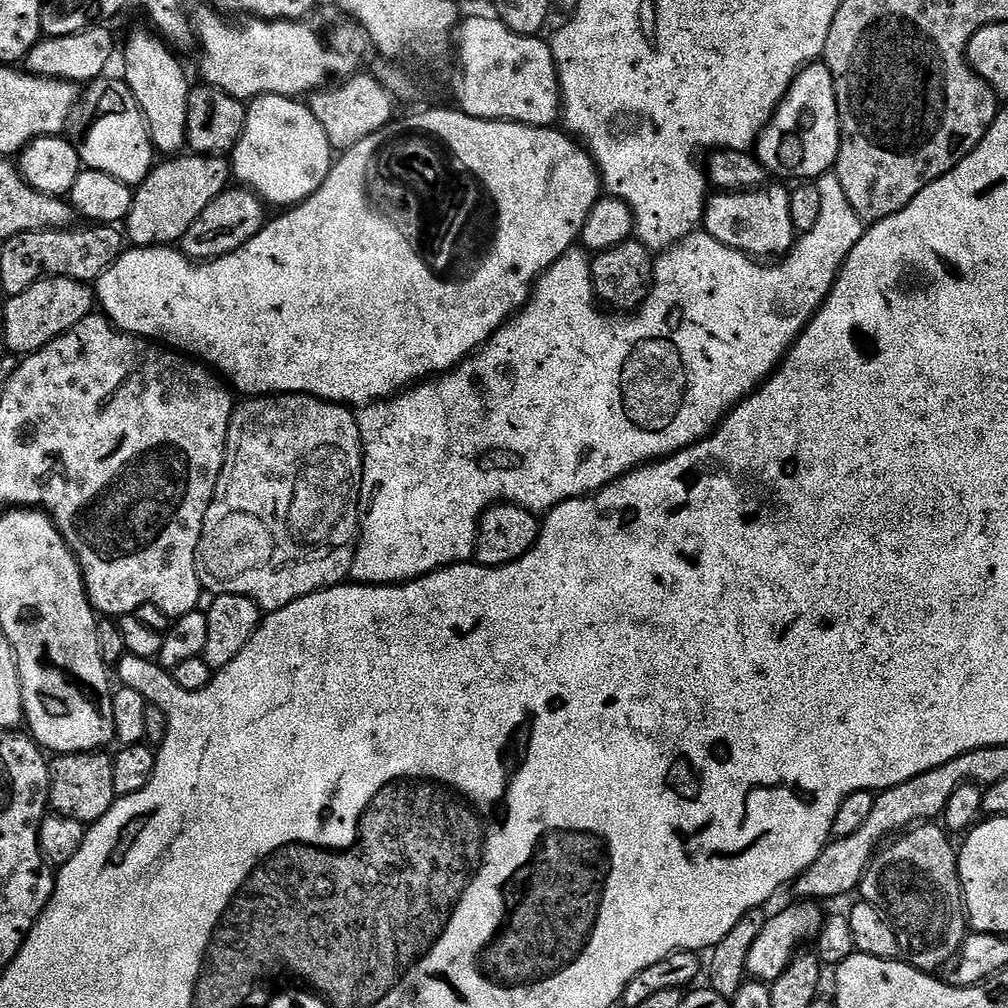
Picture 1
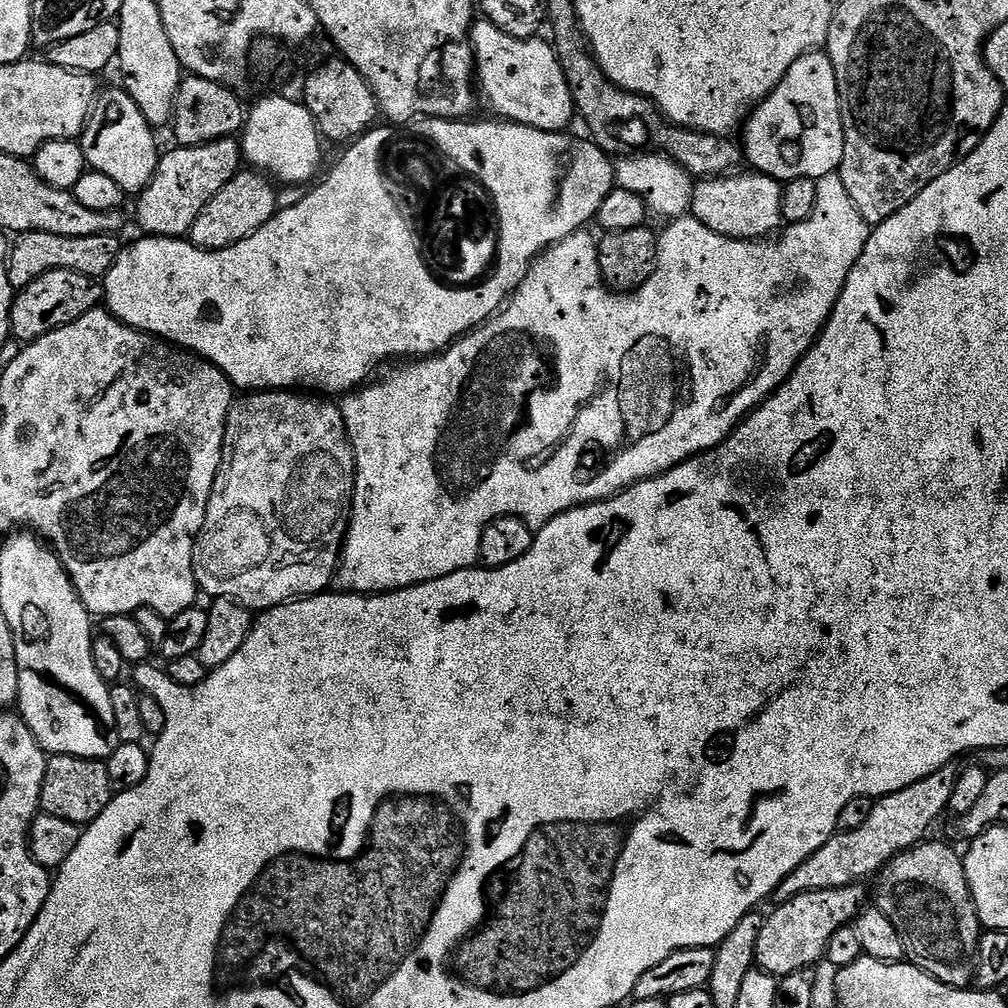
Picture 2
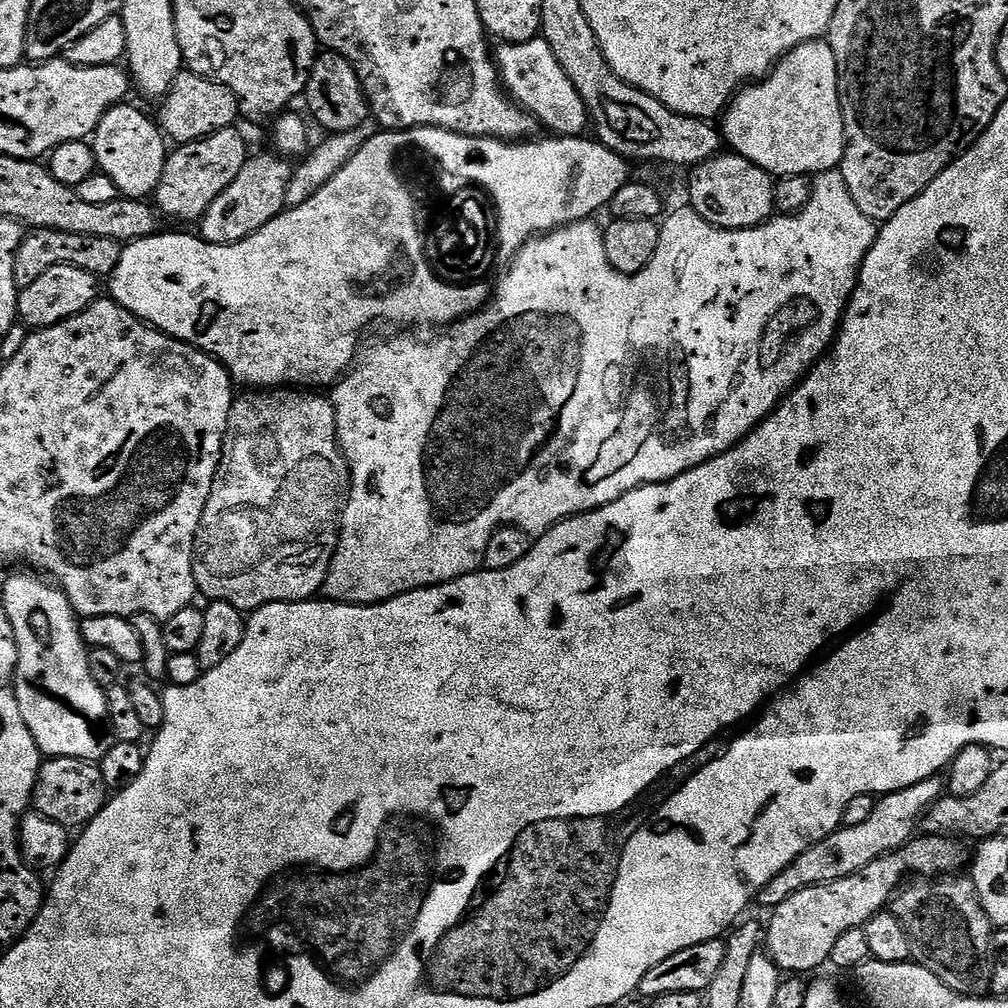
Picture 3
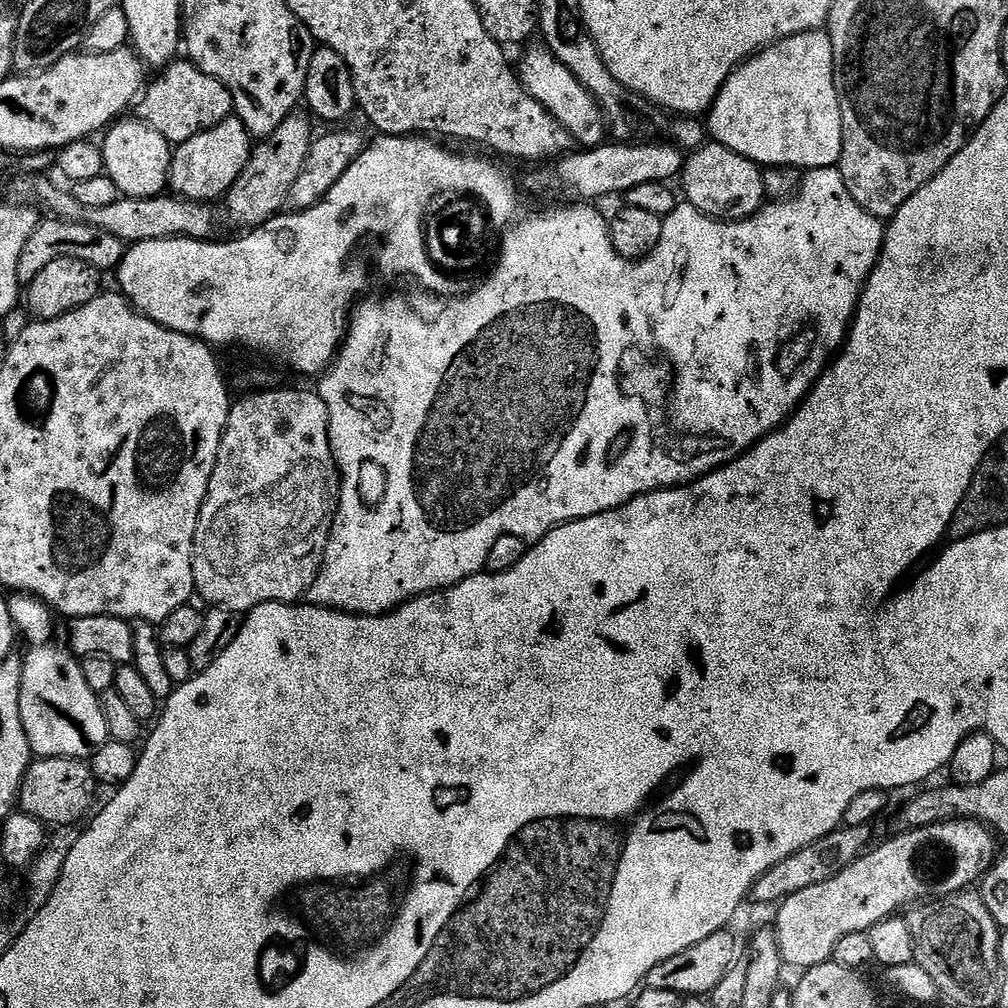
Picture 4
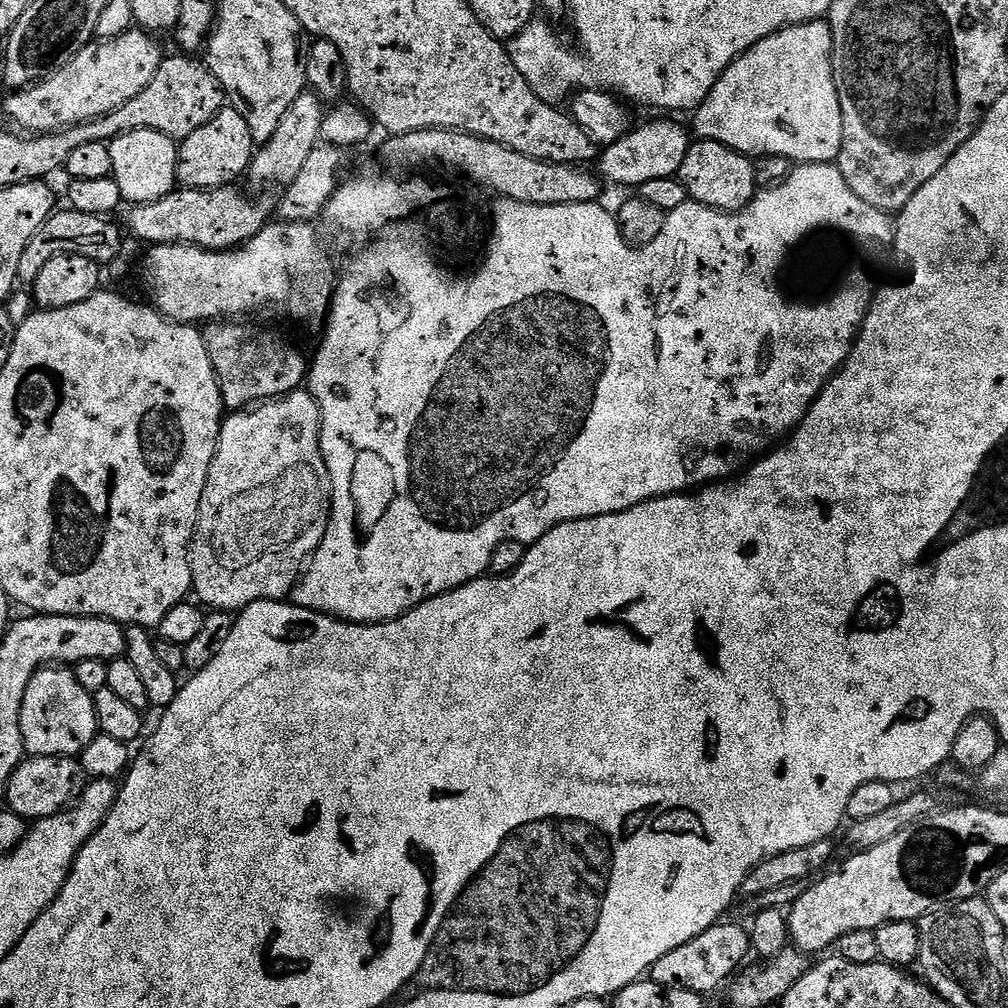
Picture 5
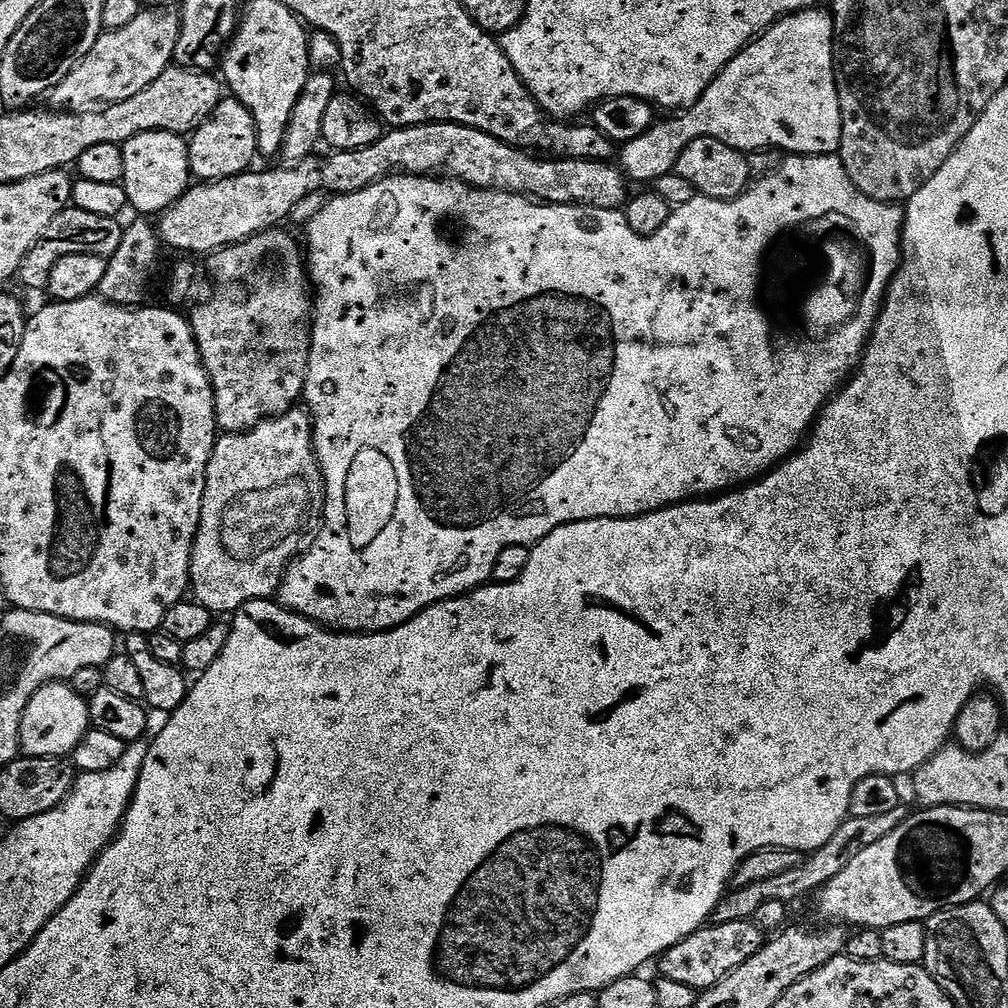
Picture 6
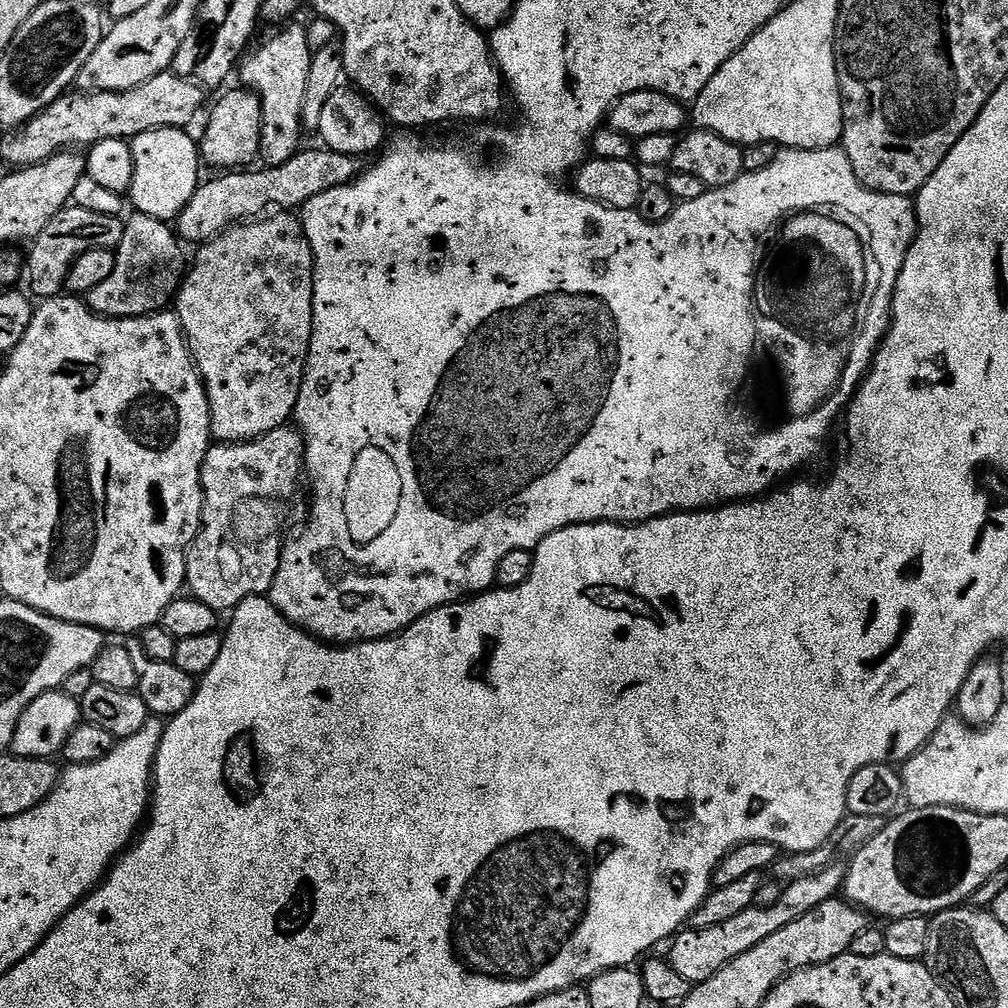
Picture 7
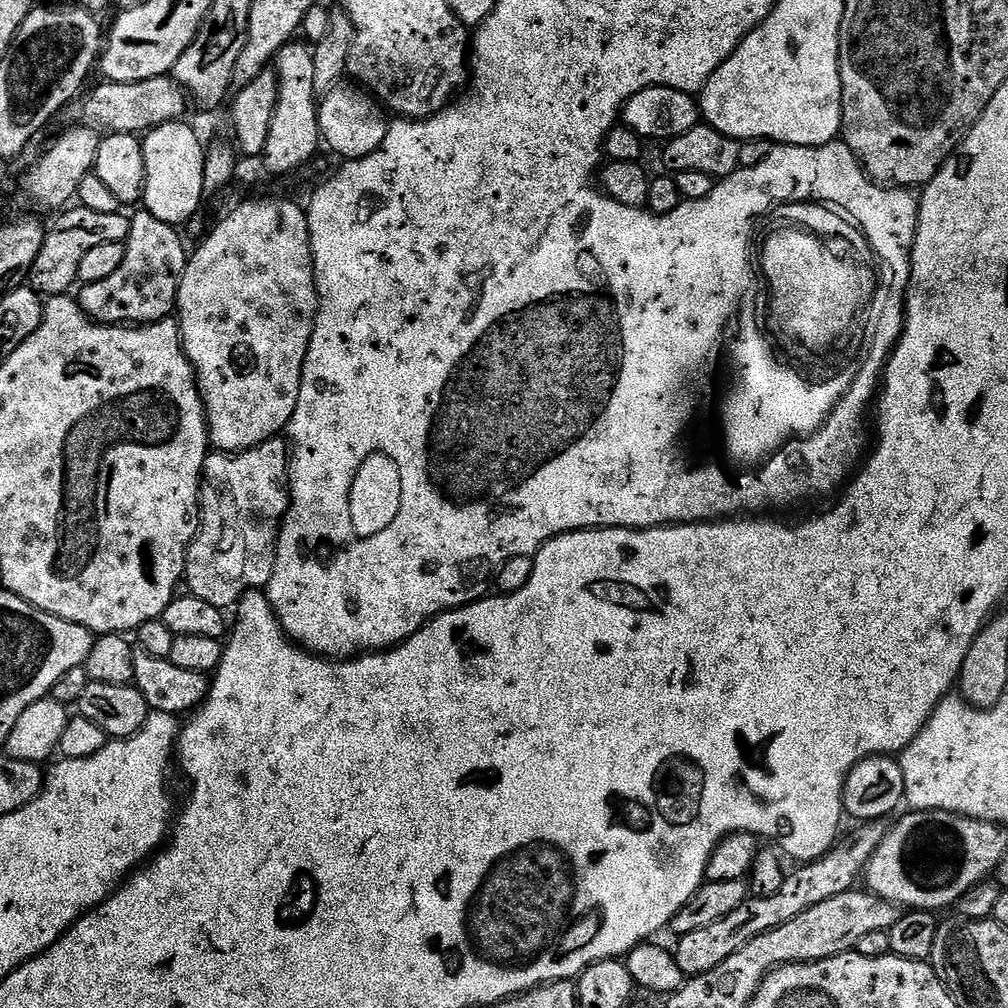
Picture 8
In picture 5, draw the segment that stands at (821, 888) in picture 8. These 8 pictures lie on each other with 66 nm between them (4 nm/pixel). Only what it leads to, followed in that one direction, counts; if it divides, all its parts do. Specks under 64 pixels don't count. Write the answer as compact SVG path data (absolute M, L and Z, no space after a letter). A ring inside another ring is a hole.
M717 922L702 934L690 938L678 950L670 950L670 954L662 954L658 962L650 969L650 979L663 988L685 988L701 994L716 992L727 985L741 971L743 962L750 956L750 932L740 924L724 924Z

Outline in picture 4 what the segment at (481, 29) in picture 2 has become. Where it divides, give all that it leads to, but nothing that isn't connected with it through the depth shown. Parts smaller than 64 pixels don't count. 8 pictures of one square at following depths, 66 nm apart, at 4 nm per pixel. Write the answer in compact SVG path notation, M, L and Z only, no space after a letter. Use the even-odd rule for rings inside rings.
M537 46L533 52L526 53L524 61L518 64L518 75L524 84L524 89L540 102L547 112L554 114L554 118L558 118L558 122L562 122L566 130L570 130L577 145L589 149L598 148L605 143L604 111L601 110L599 102L580 85L578 78L574 78L574 74L570 74L570 70L566 70L566 66L562 66L562 62L558 62L558 58L554 58L554 54L547 48Z

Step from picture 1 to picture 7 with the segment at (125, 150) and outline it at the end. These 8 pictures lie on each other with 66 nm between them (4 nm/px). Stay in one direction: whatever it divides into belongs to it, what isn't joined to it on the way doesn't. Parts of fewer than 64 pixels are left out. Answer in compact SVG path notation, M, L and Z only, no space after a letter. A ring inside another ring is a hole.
M159 128L146 134L138 134L132 139L130 143L134 154L134 178L130 204L131 207L133 204L136 212L172 222L182 214L186 202L194 198L202 183L202 157L197 141L191 140L188 134L183 128Z

